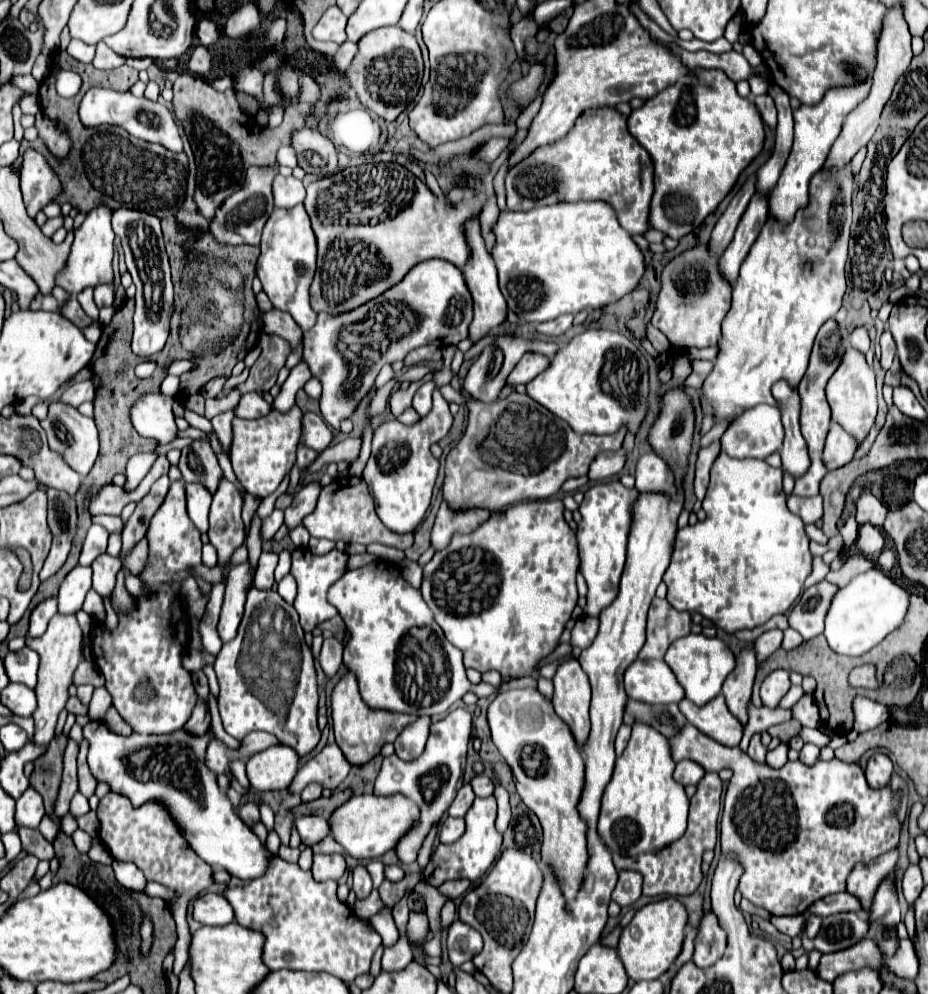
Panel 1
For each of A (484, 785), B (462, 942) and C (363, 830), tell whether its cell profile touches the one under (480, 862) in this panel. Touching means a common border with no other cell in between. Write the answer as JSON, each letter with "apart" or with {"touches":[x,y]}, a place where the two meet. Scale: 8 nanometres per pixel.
{"A":{"touches":[484,797]},"B":"apart","C":"apart"}

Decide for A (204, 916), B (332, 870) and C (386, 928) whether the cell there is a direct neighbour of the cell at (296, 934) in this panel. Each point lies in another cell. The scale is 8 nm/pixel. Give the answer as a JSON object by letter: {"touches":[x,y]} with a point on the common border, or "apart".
{"A":{"touches":[231,906]},"B":{"touches":[322,880]},"C":{"touches":[379,935]}}

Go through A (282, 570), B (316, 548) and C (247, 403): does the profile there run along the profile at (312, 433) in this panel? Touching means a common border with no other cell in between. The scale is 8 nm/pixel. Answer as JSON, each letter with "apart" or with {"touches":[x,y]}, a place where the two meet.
{"A":"apart","B":"apart","C":"apart"}

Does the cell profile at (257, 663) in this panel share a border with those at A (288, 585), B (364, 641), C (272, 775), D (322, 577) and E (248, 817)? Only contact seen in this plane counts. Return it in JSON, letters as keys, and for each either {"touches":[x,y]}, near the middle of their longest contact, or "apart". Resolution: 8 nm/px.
{"A":{"touches":[283,599]},"B":"apart","C":{"touches":[292,748]},"D":{"touches":[299,618]},"E":"apart"}

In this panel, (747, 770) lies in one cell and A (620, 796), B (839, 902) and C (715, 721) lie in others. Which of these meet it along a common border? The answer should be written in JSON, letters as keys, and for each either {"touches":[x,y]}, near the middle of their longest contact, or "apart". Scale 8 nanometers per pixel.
{"A":{"touches":[671,751]},"B":{"touches":[824,896]},"C":{"touches":[711,737]}}

